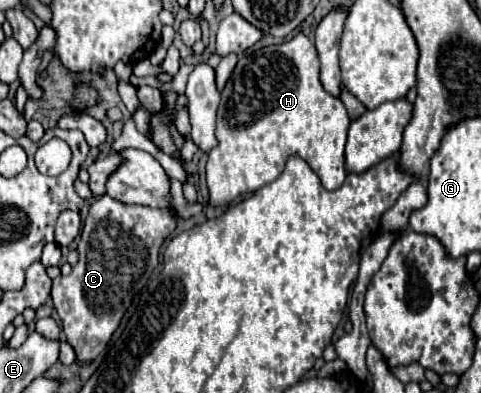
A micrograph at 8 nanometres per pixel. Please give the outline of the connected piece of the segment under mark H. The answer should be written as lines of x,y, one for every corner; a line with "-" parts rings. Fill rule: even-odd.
298,33
294,39
282,45
270,45
244,55
226,87
222,89
222,99
218,107
216,139
218,147
208,153
206,163
206,183
210,189
210,203
226,205
244,193
252,193
262,185
274,181
290,155
302,157
310,169
320,177
324,189
338,189
346,179
344,165
344,145
350,127
350,115
344,103
330,95
320,83
320,61
314,43

